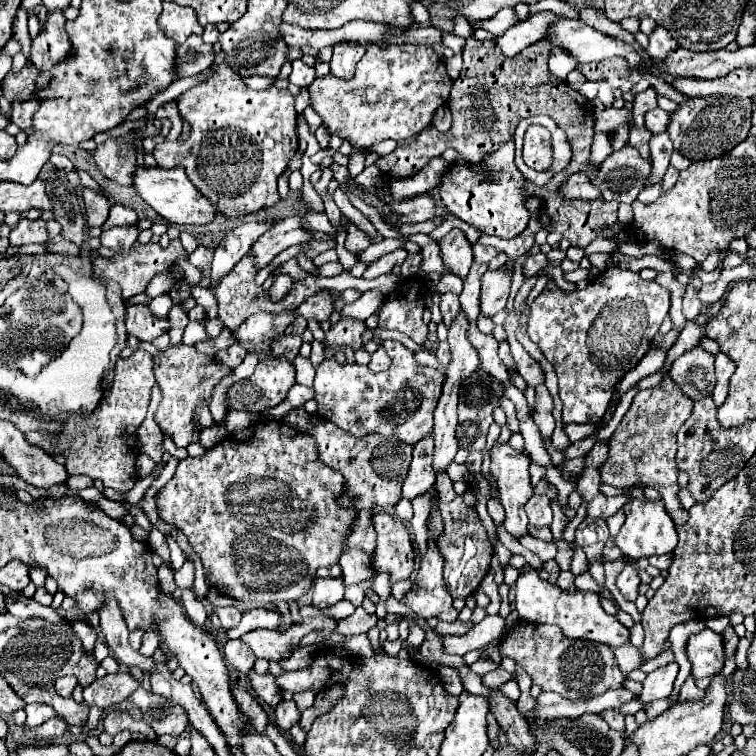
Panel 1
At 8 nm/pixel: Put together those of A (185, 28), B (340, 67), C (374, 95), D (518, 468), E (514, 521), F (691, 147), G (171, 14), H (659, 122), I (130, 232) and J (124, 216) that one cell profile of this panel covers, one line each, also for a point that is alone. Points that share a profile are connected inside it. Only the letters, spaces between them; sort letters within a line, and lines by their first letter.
A G
B
C
D E
F
H
I
J

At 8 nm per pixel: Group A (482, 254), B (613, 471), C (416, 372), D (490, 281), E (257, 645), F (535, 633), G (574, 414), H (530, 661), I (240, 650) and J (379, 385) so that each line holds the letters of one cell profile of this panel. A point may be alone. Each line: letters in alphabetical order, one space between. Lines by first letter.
A
B
C J
D
E
F H
G
I

